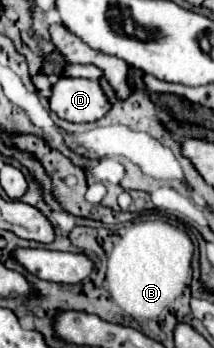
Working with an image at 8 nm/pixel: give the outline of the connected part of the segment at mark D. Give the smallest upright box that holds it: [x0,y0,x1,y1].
[49,78,111,122]

